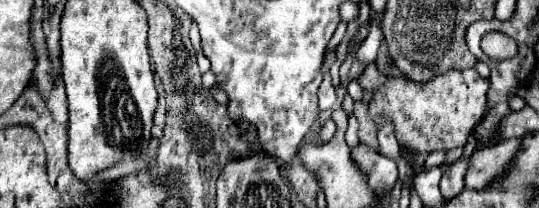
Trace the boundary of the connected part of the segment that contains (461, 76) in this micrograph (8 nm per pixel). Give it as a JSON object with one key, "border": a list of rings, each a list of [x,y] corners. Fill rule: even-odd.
{"border":[[[452,70],[436,76],[428,84],[390,76],[384,88],[374,92],[368,118],[376,124],[376,128],[392,120],[396,124],[396,138],[400,146],[414,156],[426,156],[436,150],[464,148],[470,132],[486,112],[488,88],[490,82],[480,78],[476,70]]]}

